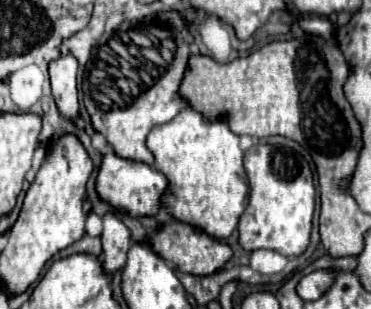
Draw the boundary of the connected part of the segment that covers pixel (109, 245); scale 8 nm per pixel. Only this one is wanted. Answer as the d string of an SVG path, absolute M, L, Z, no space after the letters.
M112 212L104 214L104 230L102 230L102 248L104 248L104 270L116 272L126 264L126 254L132 244L130 230L124 226L120 218Z

